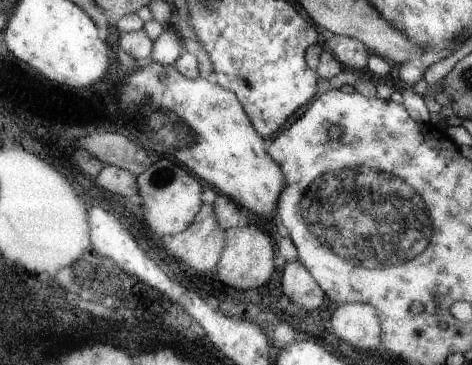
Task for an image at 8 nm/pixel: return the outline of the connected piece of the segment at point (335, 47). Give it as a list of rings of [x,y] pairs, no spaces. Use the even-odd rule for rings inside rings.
[[[333,35],[325,42],[326,50],[330,51],[346,69],[364,71],[370,54],[368,47],[357,38]]]

